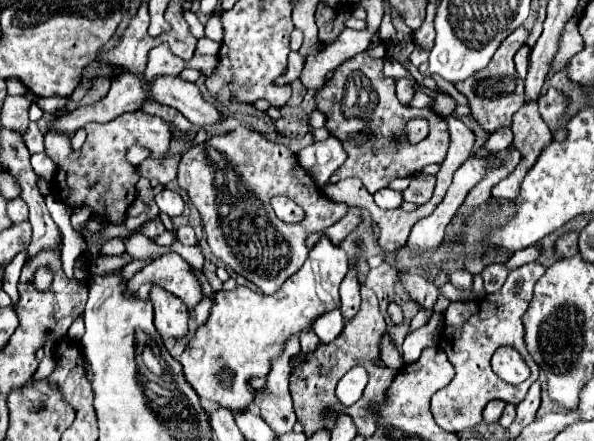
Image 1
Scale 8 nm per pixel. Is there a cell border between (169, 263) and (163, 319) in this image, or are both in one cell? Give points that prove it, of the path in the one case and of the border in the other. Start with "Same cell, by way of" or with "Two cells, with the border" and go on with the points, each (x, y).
Two cells, with the border (149, 299), (152, 288), (159, 286), (175, 294), (184, 303), (188, 312), (191, 313)

